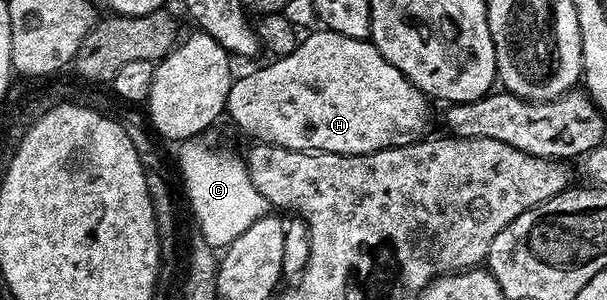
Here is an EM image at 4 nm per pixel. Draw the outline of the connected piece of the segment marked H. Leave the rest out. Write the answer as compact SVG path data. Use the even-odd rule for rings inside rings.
M318 31L312 36L304 35L287 56L272 59L272 64L247 72L232 83L225 112L241 131L248 132L252 141L273 144L276 148L336 152L346 156L400 148L428 135L432 101L412 80L405 78L397 66L390 64L370 39L358 40L336 32Z

